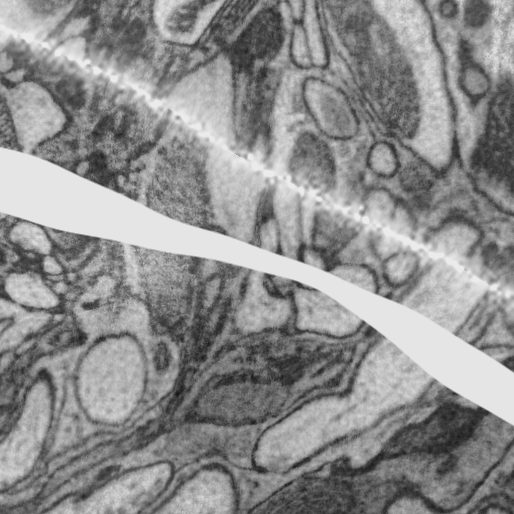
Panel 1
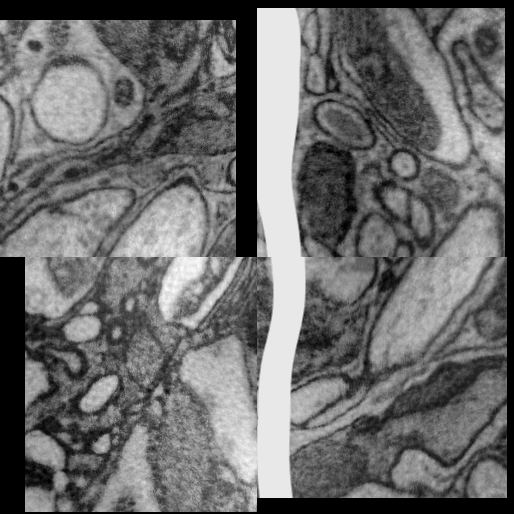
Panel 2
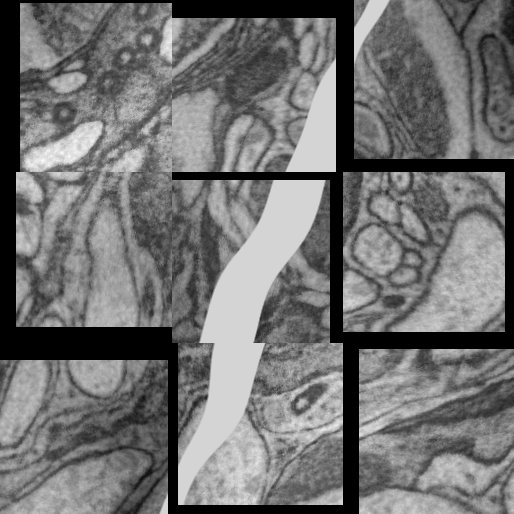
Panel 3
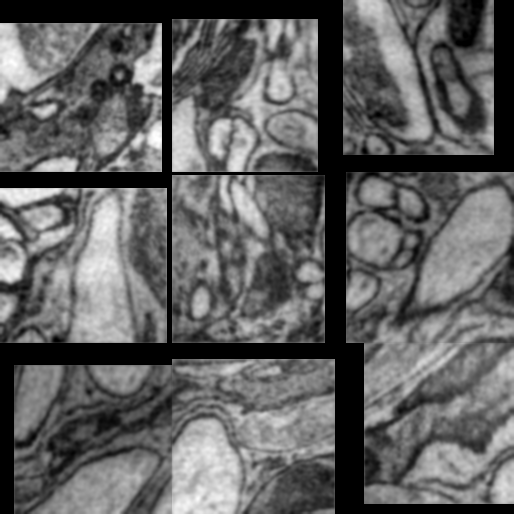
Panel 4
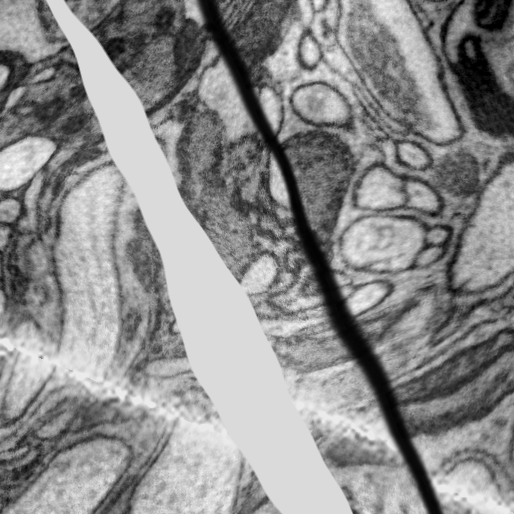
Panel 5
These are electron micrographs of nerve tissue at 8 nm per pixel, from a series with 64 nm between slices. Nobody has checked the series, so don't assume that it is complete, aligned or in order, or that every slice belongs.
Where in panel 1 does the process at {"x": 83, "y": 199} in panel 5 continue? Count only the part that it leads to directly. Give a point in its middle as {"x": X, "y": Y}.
{"x": 111, "y": 381}

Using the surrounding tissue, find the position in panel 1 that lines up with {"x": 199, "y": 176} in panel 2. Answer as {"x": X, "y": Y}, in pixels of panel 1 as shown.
{"x": 231, "y": 449}

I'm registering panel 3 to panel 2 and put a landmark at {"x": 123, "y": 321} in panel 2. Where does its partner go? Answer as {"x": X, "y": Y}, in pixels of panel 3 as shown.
{"x": 120, "y": 72}

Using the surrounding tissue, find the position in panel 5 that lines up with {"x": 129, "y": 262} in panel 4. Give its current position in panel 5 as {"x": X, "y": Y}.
{"x": 117, "y": 260}

